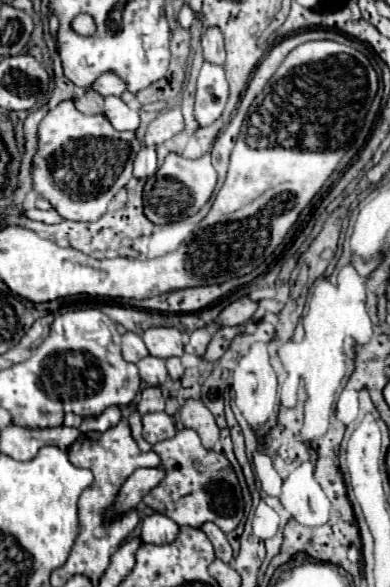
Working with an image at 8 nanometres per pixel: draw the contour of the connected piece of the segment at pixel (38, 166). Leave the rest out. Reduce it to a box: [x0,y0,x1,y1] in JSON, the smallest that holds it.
[31,101,139,221]

